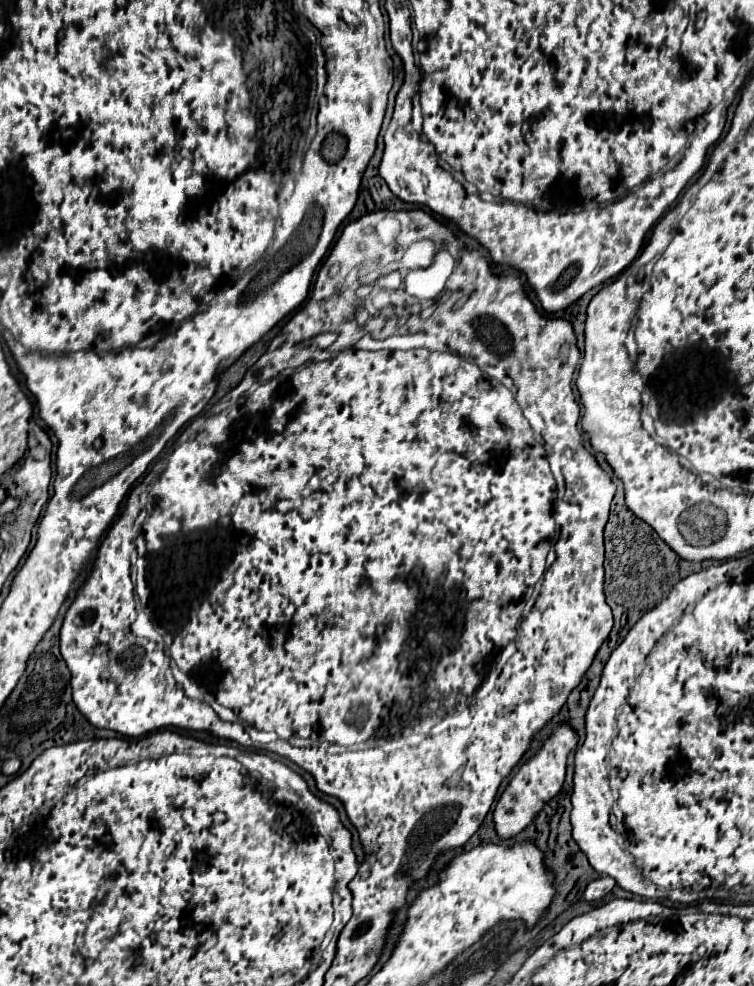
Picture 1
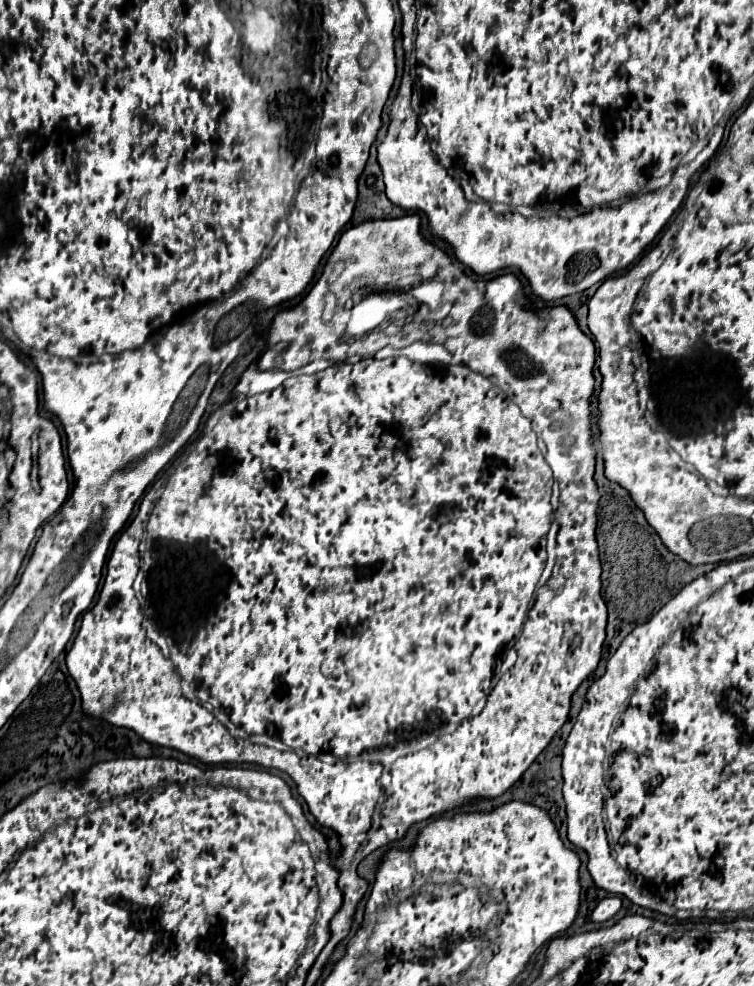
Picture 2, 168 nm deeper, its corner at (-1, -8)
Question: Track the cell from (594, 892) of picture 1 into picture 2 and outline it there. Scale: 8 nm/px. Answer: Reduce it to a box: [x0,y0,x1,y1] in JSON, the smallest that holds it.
[591,896,621,924]

